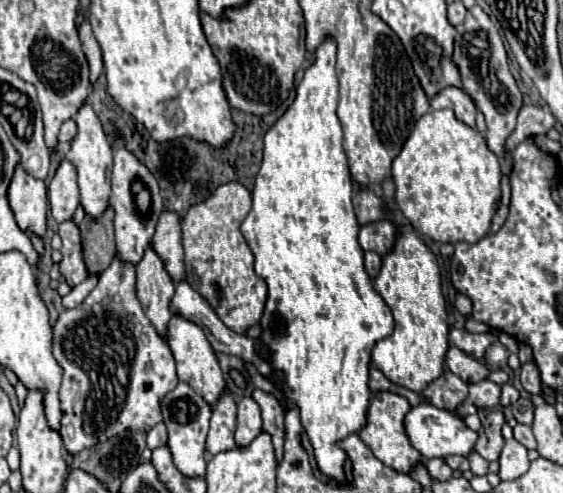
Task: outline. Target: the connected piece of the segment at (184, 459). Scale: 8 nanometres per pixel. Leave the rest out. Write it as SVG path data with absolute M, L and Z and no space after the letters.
M184 381L178 383L174 391L170 391L162 399L162 415L164 425L168 427L168 449L172 453L174 465L186 477L204 477L206 473L206 435L210 423L210 405Z

